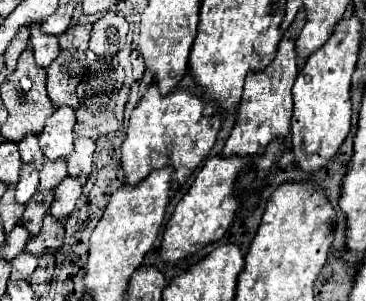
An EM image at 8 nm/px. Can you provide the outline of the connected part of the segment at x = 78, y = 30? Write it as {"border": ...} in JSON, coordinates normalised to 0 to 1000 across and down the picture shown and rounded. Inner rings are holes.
{"border":[[[191,80],[180,106],[164,120],[164,159],[202,173],[202,166],[235,166],[240,133],[246,133],[246,86],[219,86],[219,80]]]}

